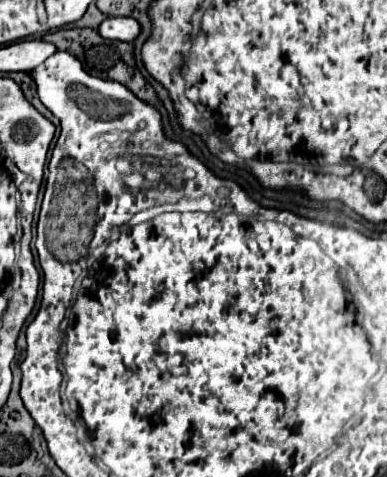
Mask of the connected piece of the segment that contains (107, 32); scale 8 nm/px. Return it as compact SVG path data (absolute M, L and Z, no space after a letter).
M107 18L97 30L103 38L123 42L133 42L141 34L141 26L135 18Z

